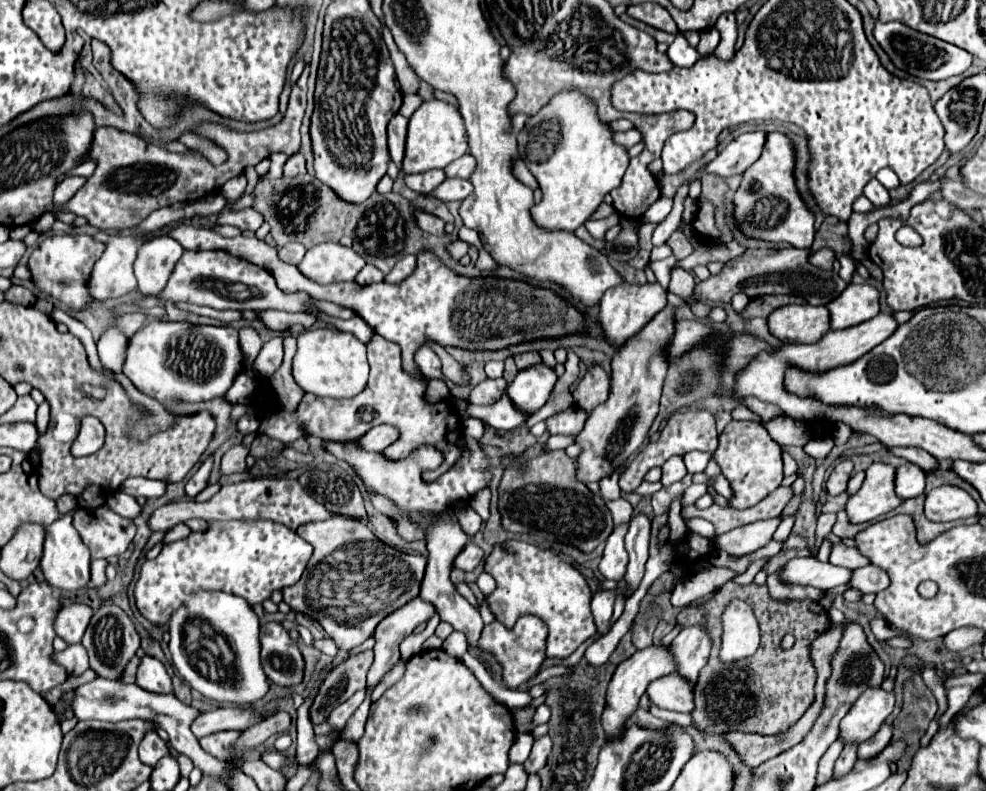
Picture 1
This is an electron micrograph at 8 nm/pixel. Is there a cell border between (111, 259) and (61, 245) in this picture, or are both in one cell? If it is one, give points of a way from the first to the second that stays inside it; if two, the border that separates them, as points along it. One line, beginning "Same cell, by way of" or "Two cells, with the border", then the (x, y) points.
Two cells, with the border (93, 301), (93, 298), (90, 296), (89, 293), (88, 284), (94, 264), (100, 259), (100, 256), (102, 256), (105, 250), (104, 244), (100, 242)

